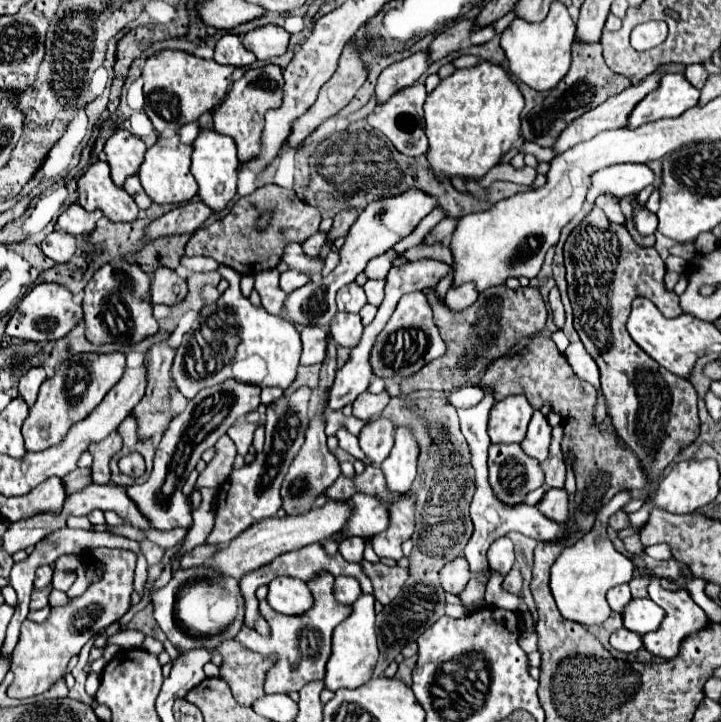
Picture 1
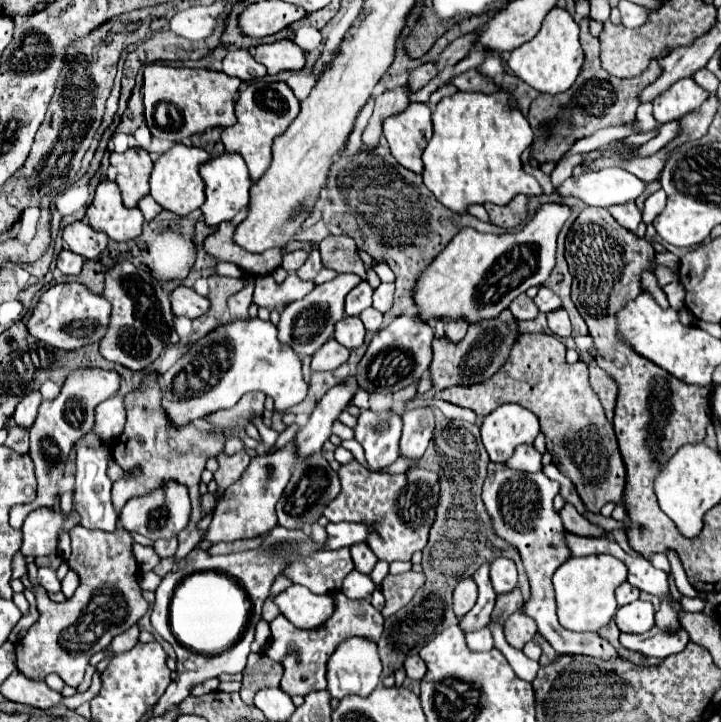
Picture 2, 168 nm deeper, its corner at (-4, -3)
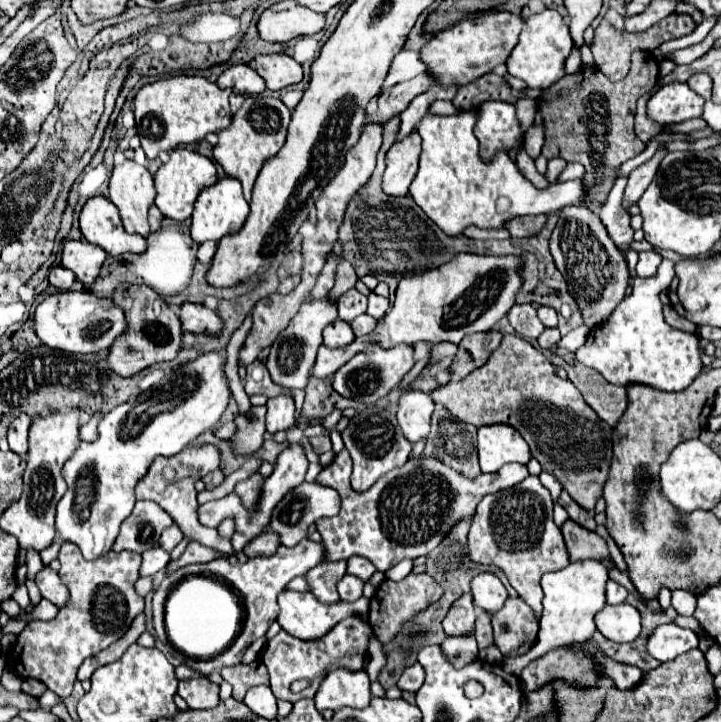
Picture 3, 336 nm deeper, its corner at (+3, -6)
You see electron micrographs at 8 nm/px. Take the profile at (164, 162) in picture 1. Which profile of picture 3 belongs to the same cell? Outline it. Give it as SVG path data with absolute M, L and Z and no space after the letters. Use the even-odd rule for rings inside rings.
M176 148L170 152L170 160L166 164L162 164L158 174L154 176L154 182L156 182L156 190L158 190L156 206L160 208L160 212L172 220L186 220L192 216L194 202L196 202L198 194L202 192L202 188L216 184L218 176L216 176L216 166L210 158L206 158L198 152L188 152L186 148Z

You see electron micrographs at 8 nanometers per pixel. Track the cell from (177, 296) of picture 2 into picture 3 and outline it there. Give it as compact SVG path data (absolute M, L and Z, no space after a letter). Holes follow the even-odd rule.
M190 302L182 304L180 320L182 320L184 330L192 334L218 336L222 332L222 318L202 304L190 304Z

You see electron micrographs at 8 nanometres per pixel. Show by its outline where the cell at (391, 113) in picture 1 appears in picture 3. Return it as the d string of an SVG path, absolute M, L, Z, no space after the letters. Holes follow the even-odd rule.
M412 132L402 142L396 142L386 154L386 172L382 180L382 190L388 196L406 196L418 170L420 156L420 136Z

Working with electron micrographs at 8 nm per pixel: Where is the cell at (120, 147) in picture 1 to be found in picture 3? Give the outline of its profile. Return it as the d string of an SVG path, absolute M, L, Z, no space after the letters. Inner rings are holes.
M132 160L114 166L110 178L110 200L118 208L128 234L138 234L142 238L150 236L148 208L154 204L154 196L154 178L144 166Z

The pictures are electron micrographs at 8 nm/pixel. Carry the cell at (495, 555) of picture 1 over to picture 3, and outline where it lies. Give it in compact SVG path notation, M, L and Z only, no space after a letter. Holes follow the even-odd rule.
M484 572L472 580L472 598L478 608L494 614L504 606L508 592L504 584L498 580L498 576Z

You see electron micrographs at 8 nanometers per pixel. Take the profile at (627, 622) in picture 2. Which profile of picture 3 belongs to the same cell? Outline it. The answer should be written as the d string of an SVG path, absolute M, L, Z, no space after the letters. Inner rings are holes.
M606 604L606 608L594 616L594 622L602 636L614 642L632 642L640 634L640 614L630 604Z

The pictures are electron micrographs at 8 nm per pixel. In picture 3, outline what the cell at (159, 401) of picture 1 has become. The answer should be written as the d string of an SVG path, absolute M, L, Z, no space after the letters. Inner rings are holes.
M206 444L202 448L188 446L188 448L184 448L184 452L176 454L174 458L156 458L152 462L152 468L148 470L148 476L144 476L144 480L140 480L140 484L136 486L136 498L152 500L162 510L166 510L172 516L172 520L180 526L180 530L184 532L184 536L188 540L200 540L200 544L214 548L218 552L232 552L230 540L224 540L218 534L218 530L214 530L214 528L204 528L196 516L198 502L196 502L194 484L196 484L196 480L200 480L202 476L206 476L208 472L214 472L218 468L218 456L220 456L218 450L210 444Z

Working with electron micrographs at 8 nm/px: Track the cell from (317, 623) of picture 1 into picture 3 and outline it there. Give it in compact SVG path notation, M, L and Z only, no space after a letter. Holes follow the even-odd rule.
M350 616L342 622L338 622L326 636L322 636L318 640L308 640L308 642L292 638L288 632L280 630L272 640L268 640L266 650L262 654L262 662L268 668L270 688L272 688L274 696L278 700L288 700L288 702L296 702L300 698L314 698L314 694L318 690L318 678L322 682L328 672L338 670L338 668L358 672L364 666L364 648L368 648L370 632L372 632L370 626L364 620L360 620L358 616ZM300 678L308 678L312 684L298 694L290 692L290 684Z

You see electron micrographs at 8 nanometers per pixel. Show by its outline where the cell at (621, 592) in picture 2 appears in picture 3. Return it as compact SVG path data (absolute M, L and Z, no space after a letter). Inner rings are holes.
M614 580L606 582L606 602L608 604L622 604L626 600L626 596L628 596L628 592L624 586L620 586Z

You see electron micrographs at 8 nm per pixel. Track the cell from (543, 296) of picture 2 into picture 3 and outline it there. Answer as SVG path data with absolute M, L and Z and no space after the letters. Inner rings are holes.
M540 306L540 308L537 308L537 314L546 328L554 328L554 326L556 326L558 316L556 316L556 311L553 308L544 308L544 306Z

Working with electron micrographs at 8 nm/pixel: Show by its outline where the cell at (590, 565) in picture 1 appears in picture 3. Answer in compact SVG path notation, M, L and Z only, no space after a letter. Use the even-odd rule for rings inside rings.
M580 560L568 564L564 570L558 572L548 572L542 576L542 588L544 588L544 600L542 600L542 616L540 616L540 632L538 632L538 642L534 648L528 652L528 656L518 656L518 658L504 658L502 668L508 674L520 676L522 668L544 656L546 652L554 648L562 648L574 642L586 642L592 638L596 632L594 616L606 606L606 596L604 596L604 586L608 582L608 570L602 562L598 560Z

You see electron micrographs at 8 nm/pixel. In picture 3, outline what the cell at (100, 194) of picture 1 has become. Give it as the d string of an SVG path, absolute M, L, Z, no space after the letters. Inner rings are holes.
M94 196L84 204L80 212L80 230L86 242L104 248L110 256L126 252L142 254L146 250L146 240L142 236L124 232L116 206L104 196Z

